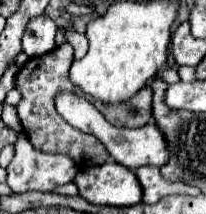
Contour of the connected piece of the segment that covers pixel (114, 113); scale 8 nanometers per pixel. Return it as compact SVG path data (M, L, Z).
M147 85L145 89L141 89L141 93L137 93L137 97L119 105L107 105L107 103L93 101L93 99L91 103L115 127L143 127L151 119L151 93L153 91Z

